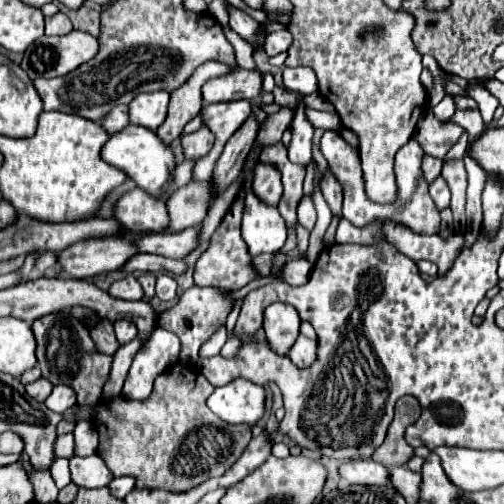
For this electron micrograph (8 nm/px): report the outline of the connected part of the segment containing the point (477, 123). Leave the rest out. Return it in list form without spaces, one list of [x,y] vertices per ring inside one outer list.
[[[464,109],[464,111],[456,111],[454,117],[452,117],[454,123],[458,123],[460,127],[464,127],[468,131],[470,137],[476,137],[480,135],[482,131],[490,129],[492,125],[486,125],[480,117],[480,111],[478,109]]]

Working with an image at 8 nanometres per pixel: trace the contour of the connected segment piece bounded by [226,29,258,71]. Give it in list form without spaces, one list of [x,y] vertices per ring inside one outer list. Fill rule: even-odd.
[[[226,29],[226,35],[228,35],[228,39],[232,41],[232,45],[234,45],[234,49],[236,49],[236,61],[238,61],[238,67],[248,69],[248,71],[258,69],[256,63],[254,63],[254,59],[252,59],[252,47],[250,47],[236,31],[232,31],[232,29]]]

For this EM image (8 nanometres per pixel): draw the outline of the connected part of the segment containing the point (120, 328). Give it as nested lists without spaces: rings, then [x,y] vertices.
[[[120,319],[120,321],[114,321],[114,331],[116,331],[116,337],[118,341],[124,345],[124,343],[130,343],[134,337],[136,337],[136,325],[132,321],[126,321],[126,319]]]

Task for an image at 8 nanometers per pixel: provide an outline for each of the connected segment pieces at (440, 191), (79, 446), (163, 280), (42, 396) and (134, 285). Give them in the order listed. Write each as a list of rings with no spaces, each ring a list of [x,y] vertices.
[[[438,177],[434,183],[430,183],[430,195],[440,211],[450,205],[450,189],[442,177]]]
[[[90,421],[76,423],[74,437],[76,437],[76,455],[84,457],[84,455],[94,455],[96,453],[98,433],[96,433],[96,429]]]
[[[160,275],[156,283],[156,295],[162,301],[172,301],[176,297],[176,281],[170,275]]]
[[[38,379],[38,381],[30,383],[30,385],[26,385],[26,391],[28,391],[28,395],[34,397],[36,401],[46,401],[46,397],[48,397],[50,391],[52,391],[52,387],[54,387],[54,385],[52,385],[48,379]]]
[[[128,275],[116,283],[112,283],[112,287],[108,289],[110,295],[118,297],[118,299],[128,299],[128,301],[138,301],[144,299],[144,289],[140,287],[140,283],[136,281],[134,275]]]

